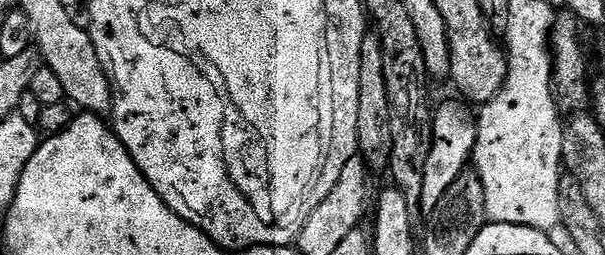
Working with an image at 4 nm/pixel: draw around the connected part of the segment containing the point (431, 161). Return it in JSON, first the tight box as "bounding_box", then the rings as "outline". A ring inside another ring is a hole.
{"bounding_box":[420,99,478,211],"outline":[[[461,99],[442,101],[433,106],[432,151],[428,151],[428,164],[424,166],[424,192],[420,195],[422,209],[429,211],[444,199],[444,191],[456,183],[456,179],[467,172],[474,156],[478,138],[478,120],[475,110]]]}

